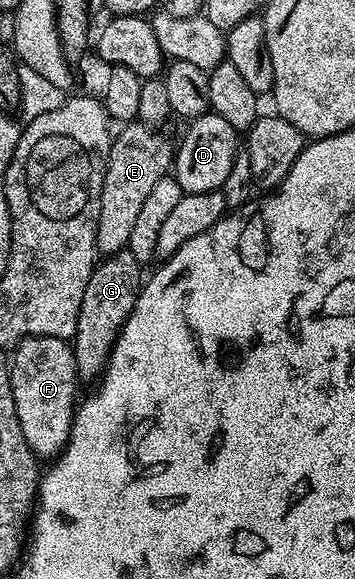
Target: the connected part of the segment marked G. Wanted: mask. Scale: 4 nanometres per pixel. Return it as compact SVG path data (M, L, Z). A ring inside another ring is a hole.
M129 249L116 254L106 255L96 265L89 276L89 284L85 284L85 296L81 296L81 312L77 316L77 332L73 339L75 351L75 373L80 379L98 379L107 369L107 361L111 358L111 350L119 338L125 320L135 311L139 299L142 274L141 264Z

